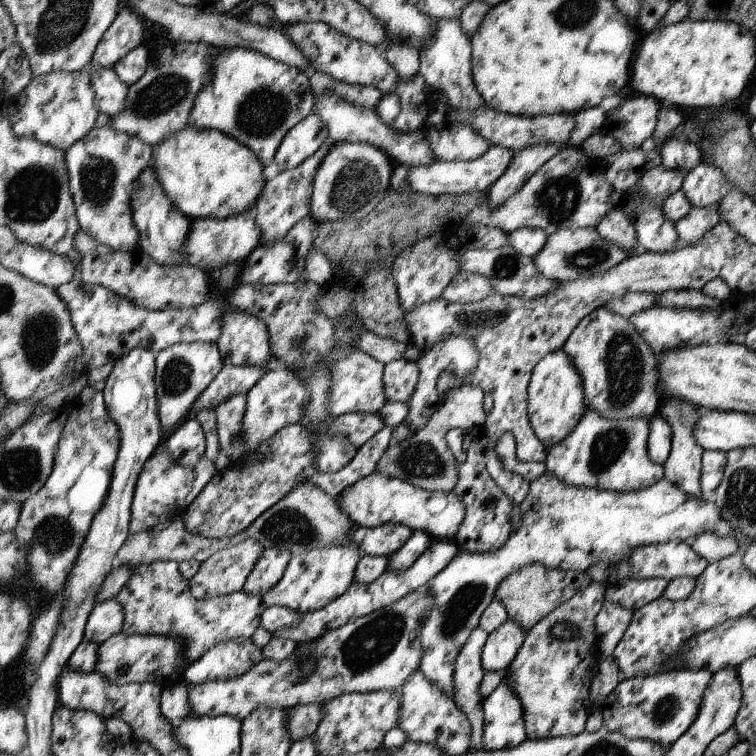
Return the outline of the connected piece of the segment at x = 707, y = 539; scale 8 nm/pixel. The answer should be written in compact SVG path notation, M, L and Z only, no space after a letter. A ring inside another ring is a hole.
M714 532L699 534L693 541L689 541L691 548L699 557L713 563L728 555L739 552L739 544L734 537L721 537Z

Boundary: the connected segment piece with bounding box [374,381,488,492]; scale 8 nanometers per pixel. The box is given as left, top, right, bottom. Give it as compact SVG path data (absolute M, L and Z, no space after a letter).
M464 381L452 387L443 396L439 407L424 428L412 433L404 442L394 443L394 440L389 440L374 471L408 481L425 491L452 491L457 483L459 472L454 455L447 446L445 434L454 426L469 427L475 422L484 426L488 420L484 411L484 394L485 392L479 386Z

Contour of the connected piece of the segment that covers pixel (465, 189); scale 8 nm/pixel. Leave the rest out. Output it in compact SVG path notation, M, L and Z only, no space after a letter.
M501 146L491 147L473 161L443 161L436 159L429 165L410 167L407 174L408 189L427 195L457 195L462 193L483 193L506 172L513 160L513 152Z

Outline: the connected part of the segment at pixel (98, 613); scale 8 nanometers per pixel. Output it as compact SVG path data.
M114 599L96 602L85 625L83 640L99 645L121 632L125 624L125 613L121 603Z

